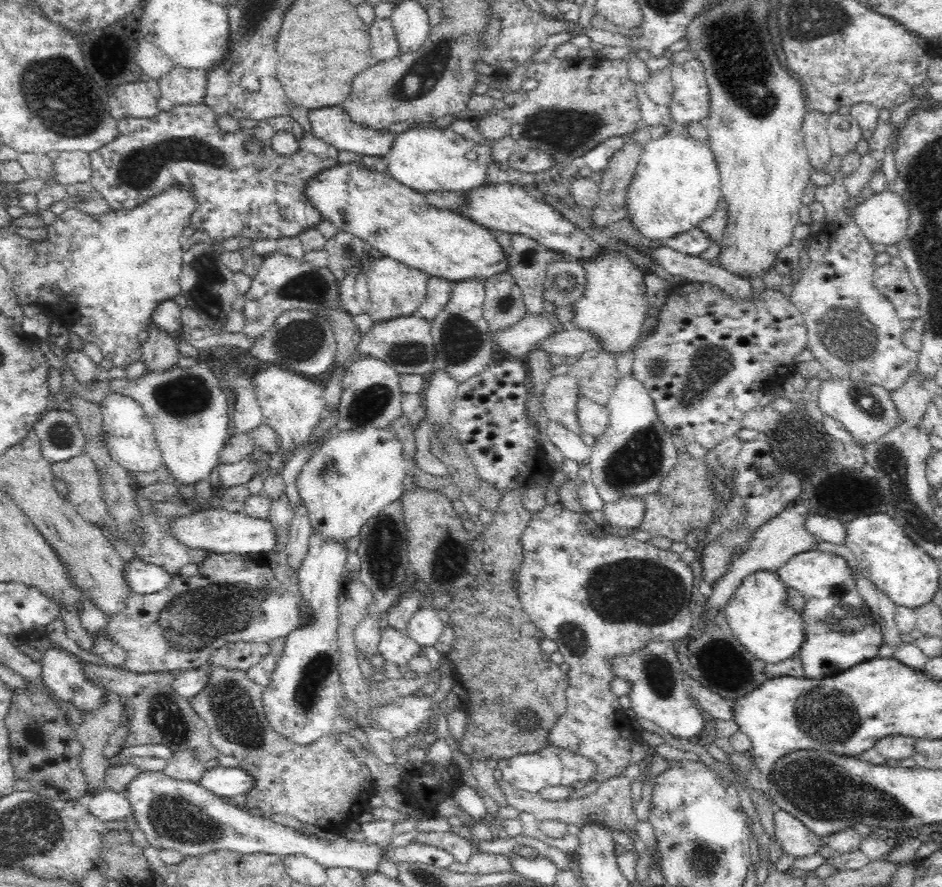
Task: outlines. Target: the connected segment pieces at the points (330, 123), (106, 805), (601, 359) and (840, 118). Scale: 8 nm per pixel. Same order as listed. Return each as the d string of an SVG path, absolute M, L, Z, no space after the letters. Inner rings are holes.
M342 105L326 106L309 110L308 116L312 131L311 134L319 140L334 146L338 151L348 151L362 156L386 157L391 152L397 134L389 132L388 129L374 130L364 128L354 122Z
M109 788L92 796L87 809L103 821L120 820L134 814L133 806L126 795Z
M596 348L583 352L567 374L578 382L580 393L600 405L607 405L616 383L622 377L617 369L617 358Z
M838 112L828 114L827 130L833 155L841 157L855 151L858 142L865 136L854 116Z

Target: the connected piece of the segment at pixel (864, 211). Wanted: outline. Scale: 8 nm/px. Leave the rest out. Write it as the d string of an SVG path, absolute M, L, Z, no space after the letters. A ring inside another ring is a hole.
M894 191L874 193L855 209L854 219L872 243L899 243L909 227L910 209Z

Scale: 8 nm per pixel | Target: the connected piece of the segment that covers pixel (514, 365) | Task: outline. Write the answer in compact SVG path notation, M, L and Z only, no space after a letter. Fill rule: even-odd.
M500 356L488 368L459 384L457 396L451 405L450 422L456 432L454 437L462 443L466 454L475 464L478 476L501 493L514 488L525 490L528 486L534 486L542 477L551 478L553 475L551 468L544 461L540 430L526 417L526 400L528 400L528 370L524 360Z

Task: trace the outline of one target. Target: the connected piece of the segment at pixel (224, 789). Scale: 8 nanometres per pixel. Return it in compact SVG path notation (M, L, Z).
M216 767L205 771L199 781L200 786L216 796L232 801L238 794L247 795L254 786L253 778L242 768Z

